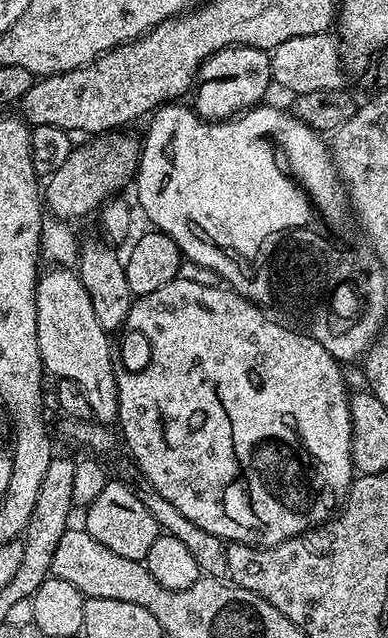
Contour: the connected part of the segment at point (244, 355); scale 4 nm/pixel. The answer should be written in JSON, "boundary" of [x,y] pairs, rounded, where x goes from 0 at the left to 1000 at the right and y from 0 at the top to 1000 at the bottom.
{"boundary":[[[464,431],[425,444],[425,450],[405,450],[405,456],[384,456],[384,462],[348,466],[338,473],[338,486],[327,495],[327,509],[363,519],[374,531],[394,544],[389,567],[363,582],[304,586],[307,592],[307,650],[302,672],[312,691],[327,696],[335,721],[379,755],[487,820],[508,820],[518,832],[539,832],[539,839],[562,842],[567,850],[608,848],[624,854],[665,854],[696,857],[722,854],[750,842],[773,842],[791,831],[814,828],[851,815],[858,806],[887,790],[894,771],[910,752],[910,724],[905,719],[905,625],[899,608],[884,596],[884,580],[869,560],[851,555],[817,530],[778,531],[778,520],[753,514],[729,522],[729,506],[686,497],[680,486],[647,472],[637,472],[593,450],[562,453],[554,447],[521,447],[513,440],[490,440],[479,431]]]}

